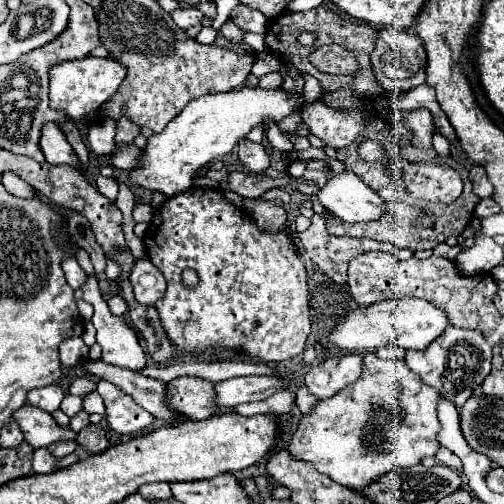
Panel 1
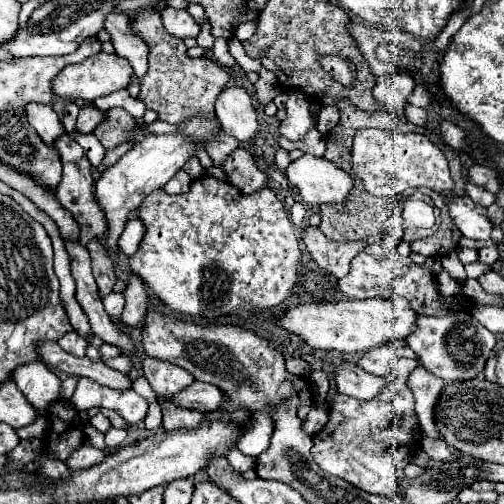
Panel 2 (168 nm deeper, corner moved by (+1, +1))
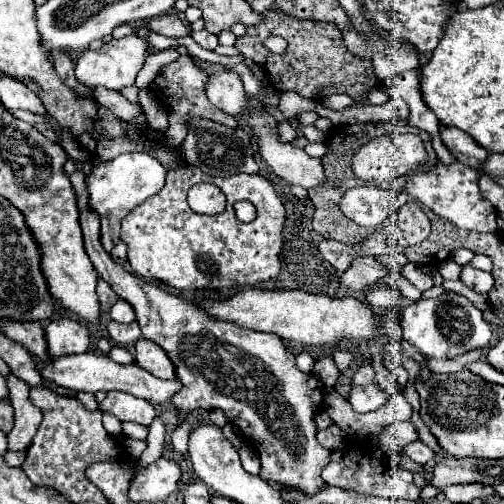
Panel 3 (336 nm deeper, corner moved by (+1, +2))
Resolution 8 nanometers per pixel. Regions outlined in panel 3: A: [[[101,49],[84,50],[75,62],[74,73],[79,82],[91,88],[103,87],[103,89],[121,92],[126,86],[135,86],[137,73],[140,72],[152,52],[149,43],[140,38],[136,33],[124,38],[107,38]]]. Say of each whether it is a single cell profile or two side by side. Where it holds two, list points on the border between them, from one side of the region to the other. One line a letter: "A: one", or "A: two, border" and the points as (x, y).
A: one

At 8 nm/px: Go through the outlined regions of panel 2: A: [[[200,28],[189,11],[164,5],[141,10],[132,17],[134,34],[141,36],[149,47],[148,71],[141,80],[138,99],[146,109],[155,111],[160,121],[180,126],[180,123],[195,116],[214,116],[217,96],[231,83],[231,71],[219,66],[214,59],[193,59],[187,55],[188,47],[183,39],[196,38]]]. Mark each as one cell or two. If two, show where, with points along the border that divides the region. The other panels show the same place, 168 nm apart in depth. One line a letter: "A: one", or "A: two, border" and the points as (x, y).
A: two, border (159, 8), (161, 24), (171, 34), (182, 40)

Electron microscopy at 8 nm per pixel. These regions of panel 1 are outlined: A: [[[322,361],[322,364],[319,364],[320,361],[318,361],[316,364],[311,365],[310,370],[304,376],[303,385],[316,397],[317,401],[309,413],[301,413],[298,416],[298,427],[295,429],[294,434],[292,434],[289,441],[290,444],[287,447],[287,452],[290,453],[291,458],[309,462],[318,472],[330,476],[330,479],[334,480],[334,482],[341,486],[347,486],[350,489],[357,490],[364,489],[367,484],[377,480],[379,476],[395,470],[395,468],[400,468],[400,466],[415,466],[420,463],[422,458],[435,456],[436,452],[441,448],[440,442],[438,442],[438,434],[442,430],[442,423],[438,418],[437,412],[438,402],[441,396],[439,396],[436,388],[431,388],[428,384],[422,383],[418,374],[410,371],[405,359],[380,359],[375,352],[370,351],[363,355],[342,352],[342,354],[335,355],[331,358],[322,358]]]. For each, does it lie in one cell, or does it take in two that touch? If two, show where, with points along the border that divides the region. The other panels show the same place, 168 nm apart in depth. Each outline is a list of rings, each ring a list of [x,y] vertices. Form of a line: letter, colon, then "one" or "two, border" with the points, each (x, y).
A: two, border (363, 355), (361, 372), (355, 382), (346, 385), (329, 397), (317, 400)

